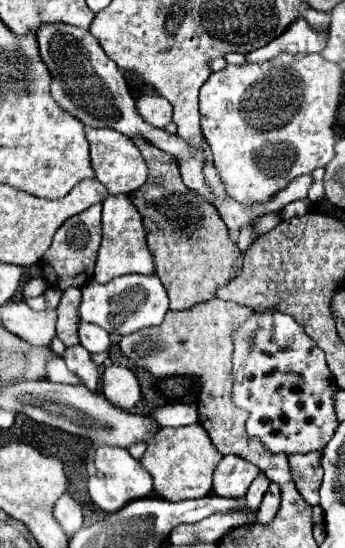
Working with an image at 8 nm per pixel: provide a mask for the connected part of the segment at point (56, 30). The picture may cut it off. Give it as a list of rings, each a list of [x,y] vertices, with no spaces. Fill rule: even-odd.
[[[43,23],[37,29],[37,43],[39,43],[41,59],[47,63],[51,77],[53,77],[51,93],[53,93],[55,101],[65,111],[75,115],[87,127],[111,127],[131,139],[141,137],[147,143],[151,143],[153,147],[173,155],[181,169],[183,181],[193,181],[193,183],[185,183],[185,185],[189,189],[205,195],[205,199],[209,203],[213,203],[213,197],[211,197],[211,193],[203,181],[203,173],[201,173],[205,155],[195,151],[195,147],[189,141],[181,139],[177,133],[167,133],[165,129],[153,127],[147,121],[143,121],[143,117],[137,113],[135,99],[129,93],[123,71],[105,55],[105,51],[97,43],[97,39],[87,29],[73,27],[67,23],[47,23],[47,25]]]

